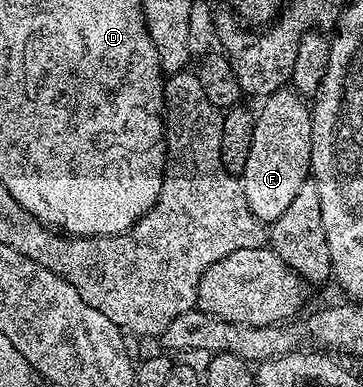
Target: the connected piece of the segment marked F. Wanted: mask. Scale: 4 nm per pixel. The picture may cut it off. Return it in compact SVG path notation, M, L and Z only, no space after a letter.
M289 90L274 92L263 109L258 109L251 145L241 173L241 199L256 220L270 226L288 209L290 202L305 188L311 170L311 113L308 105Z

